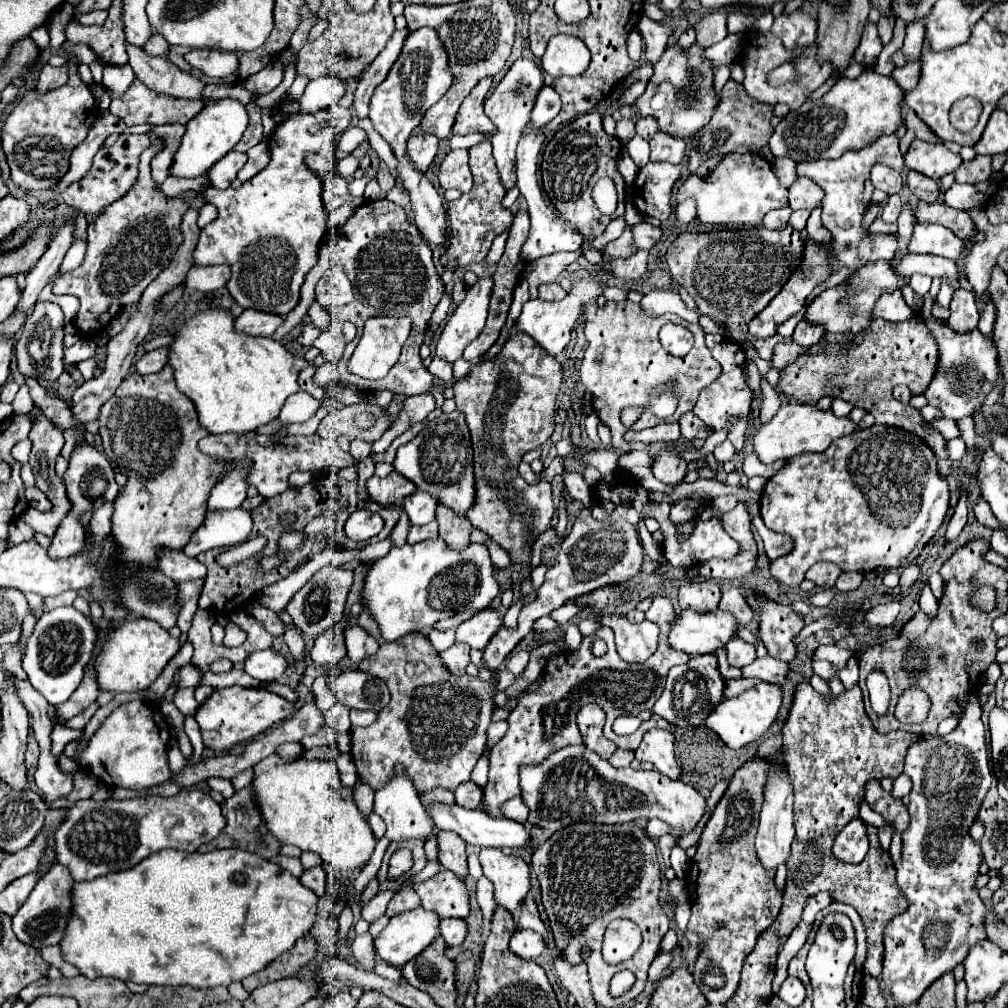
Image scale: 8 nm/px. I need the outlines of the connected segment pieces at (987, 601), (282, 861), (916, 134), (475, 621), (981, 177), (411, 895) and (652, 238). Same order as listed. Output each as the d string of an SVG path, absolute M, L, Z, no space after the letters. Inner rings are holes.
M982 587L980 591L978 591L978 595L974 595L972 597L972 603L976 605L976 607L980 607L980 609L984 609L984 611L990 611L990 609L994 609L994 589L992 587Z
M280 855L278 865L284 867L286 871L290 871L294 877L300 877L300 875L304 873L304 867L302 867L302 863L300 863L298 857L286 857L286 855Z
M912 109L906 111L904 119L906 119L906 135L900 139L900 149L902 149L902 153L908 151L908 147L912 145L914 139L922 139L922 141L928 141L928 143L938 141L938 137L934 137L934 131L930 131L928 125L926 125Z
M484 609L484 611L476 613L472 619L458 625L456 641L482 651L500 625L502 625L502 615L494 609Z
M976 155L972 161L964 163L954 175L956 175L956 183L980 183L980 181L988 181L990 177L990 163L992 159L988 155Z
M402 889L398 893L394 893L394 897L388 903L386 915L394 917L398 913L410 911L410 909L418 909L420 907L420 897L414 893L414 889Z
M646 221L632 225L632 237L634 237L636 249L650 249L660 239L660 235L662 235L660 227L654 227Z

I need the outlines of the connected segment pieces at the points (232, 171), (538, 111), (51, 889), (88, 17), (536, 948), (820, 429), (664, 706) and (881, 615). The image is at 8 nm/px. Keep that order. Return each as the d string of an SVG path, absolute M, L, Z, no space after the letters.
M230 151L226 157L222 157L222 159L208 171L210 185L216 187L216 189L228 189L230 183L236 179L236 173L244 167L244 163L246 163L246 153Z
M542 87L542 91L536 97L532 117L530 117L534 127L538 129L538 127L546 125L548 121L552 121L560 113L560 107L562 107L562 101L560 101L558 93L552 87Z
M54 865L46 875L40 877L34 891L20 907L20 911L12 917L12 929L16 937L34 947L58 945L62 941L62 933L66 931L66 921L70 921L70 889L74 887L74 879L64 865Z
M90 11L90 13L84 13L78 17L78 21L82 25L104 25L108 17L108 11Z
M518 929L510 939L510 949L522 959L536 959L544 951L542 935L528 929Z
M792 401L782 405L770 423L758 427L756 435L752 437L752 443L754 443L754 453L760 457L760 461L772 463L776 459L790 459L804 451L824 451L838 437L846 437L854 431L858 431L858 423L854 423L850 417L836 417L832 409L824 411L810 403Z
M696 655L688 663L670 669L662 697L654 705L654 713L674 725L702 725L710 709L724 699L724 689L726 681L718 671L718 659L714 655Z
M894 597L894 599L888 599L872 609L868 609L864 613L864 621L866 623L872 623L872 625L882 625L882 627L889 627L896 621L896 615L900 611L900 605L902 605L902 599L900 597Z

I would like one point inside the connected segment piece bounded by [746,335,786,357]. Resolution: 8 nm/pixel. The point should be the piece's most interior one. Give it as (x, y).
(765, 348)

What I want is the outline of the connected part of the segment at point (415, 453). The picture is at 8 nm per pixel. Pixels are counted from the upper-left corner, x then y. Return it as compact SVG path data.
M454 411L450 415L442 413L434 423L428 421L418 437L398 447L394 469L414 481L418 491L430 493L456 515L466 517L470 505L474 505L474 451L466 417L462 417L460 411Z

